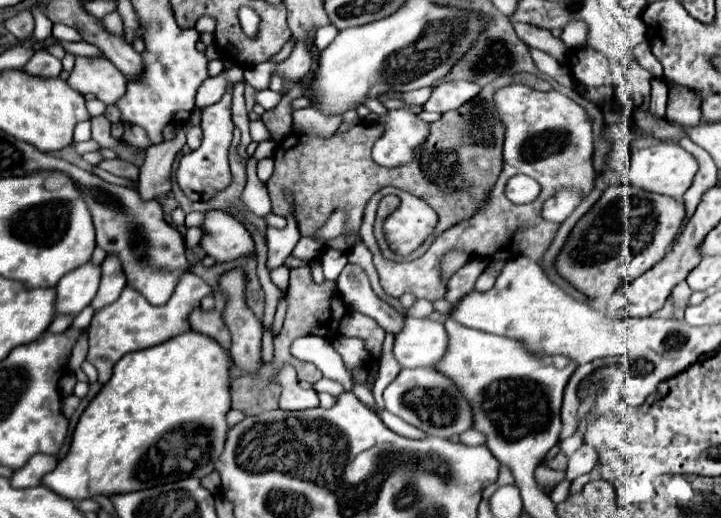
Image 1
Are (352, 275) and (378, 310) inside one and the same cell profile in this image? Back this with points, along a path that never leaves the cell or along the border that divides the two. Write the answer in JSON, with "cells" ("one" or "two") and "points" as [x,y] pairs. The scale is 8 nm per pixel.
{"cells":"one","points":[[358,296]]}

